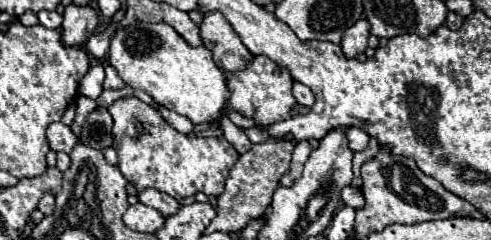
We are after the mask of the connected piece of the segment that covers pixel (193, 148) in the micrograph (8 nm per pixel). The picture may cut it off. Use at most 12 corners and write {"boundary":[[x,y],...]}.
{"boundary":[[122,98],[112,148],[138,192],[220,196],[240,154]]}

